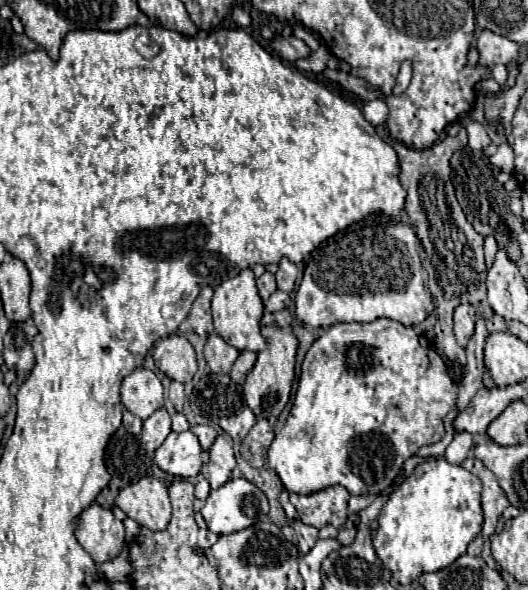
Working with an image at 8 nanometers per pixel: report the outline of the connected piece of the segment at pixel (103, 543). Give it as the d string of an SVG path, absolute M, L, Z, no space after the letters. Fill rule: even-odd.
M96 502L88 506L80 516L76 538L82 548L100 566L122 552L124 546L124 524L114 514Z

